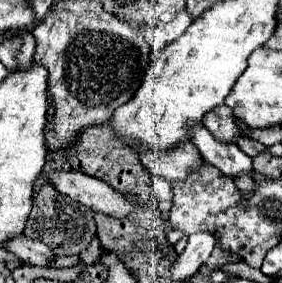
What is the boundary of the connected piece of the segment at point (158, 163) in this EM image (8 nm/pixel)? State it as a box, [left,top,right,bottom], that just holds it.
[139,141,205,183]

